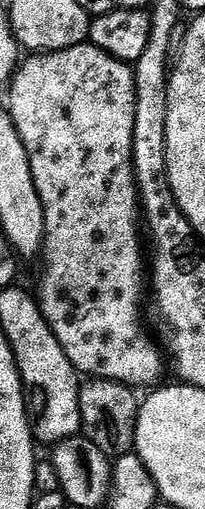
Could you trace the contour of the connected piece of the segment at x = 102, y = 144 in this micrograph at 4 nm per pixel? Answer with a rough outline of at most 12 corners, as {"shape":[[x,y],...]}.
{"shape":[[36,52],[38,301],[89,379],[155,387],[133,67]]}

